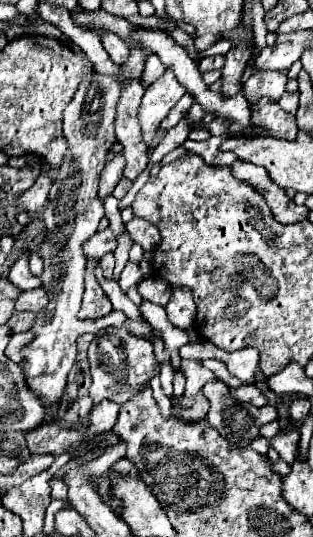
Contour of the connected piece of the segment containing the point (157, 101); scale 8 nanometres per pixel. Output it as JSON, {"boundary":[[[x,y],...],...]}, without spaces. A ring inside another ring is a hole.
{"boundary":[[[167,69],[159,81],[155,81],[151,87],[145,89],[145,95],[139,107],[139,123],[147,145],[151,145],[159,123],[167,117],[167,113],[183,97],[183,93],[185,93],[185,87],[181,87],[173,69]]]}

